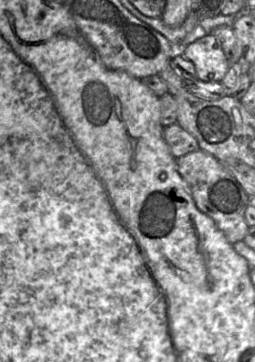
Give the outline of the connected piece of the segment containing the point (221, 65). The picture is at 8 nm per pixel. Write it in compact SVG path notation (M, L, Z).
M212 34L187 45L183 56L194 64L198 79L204 82L221 82L230 68L221 45Z

